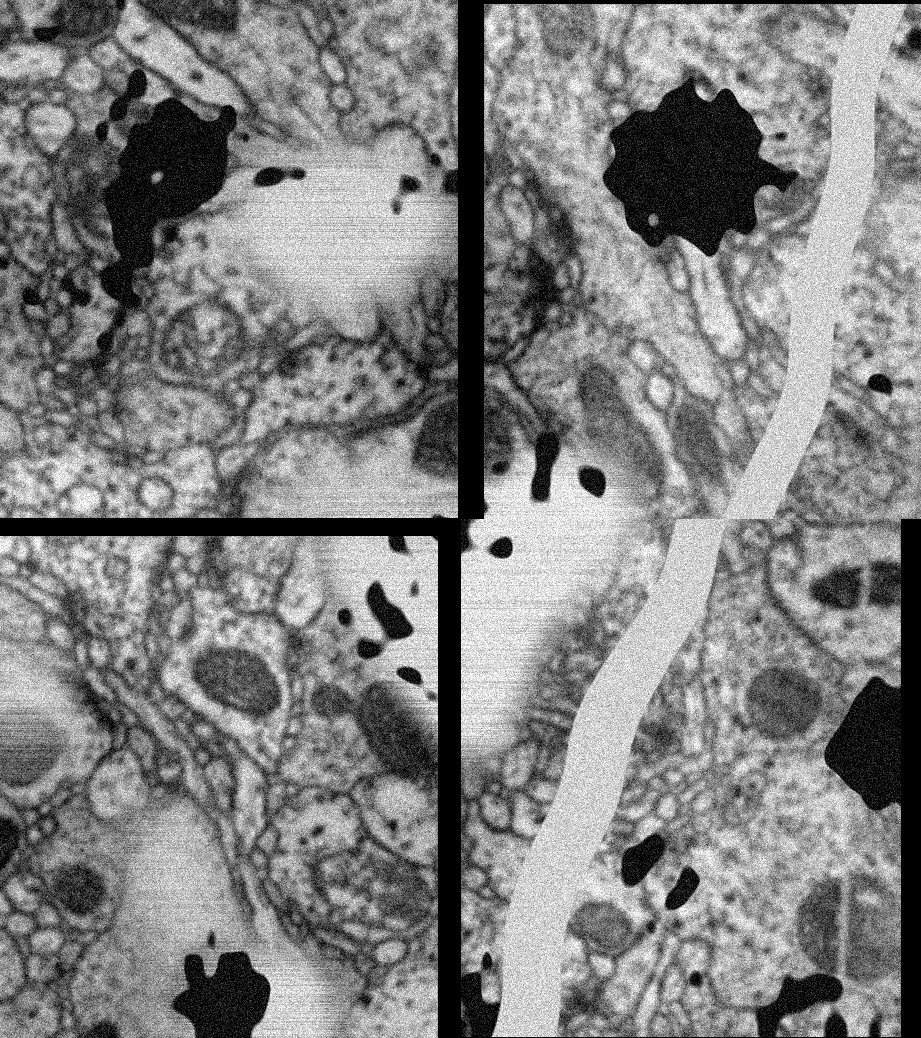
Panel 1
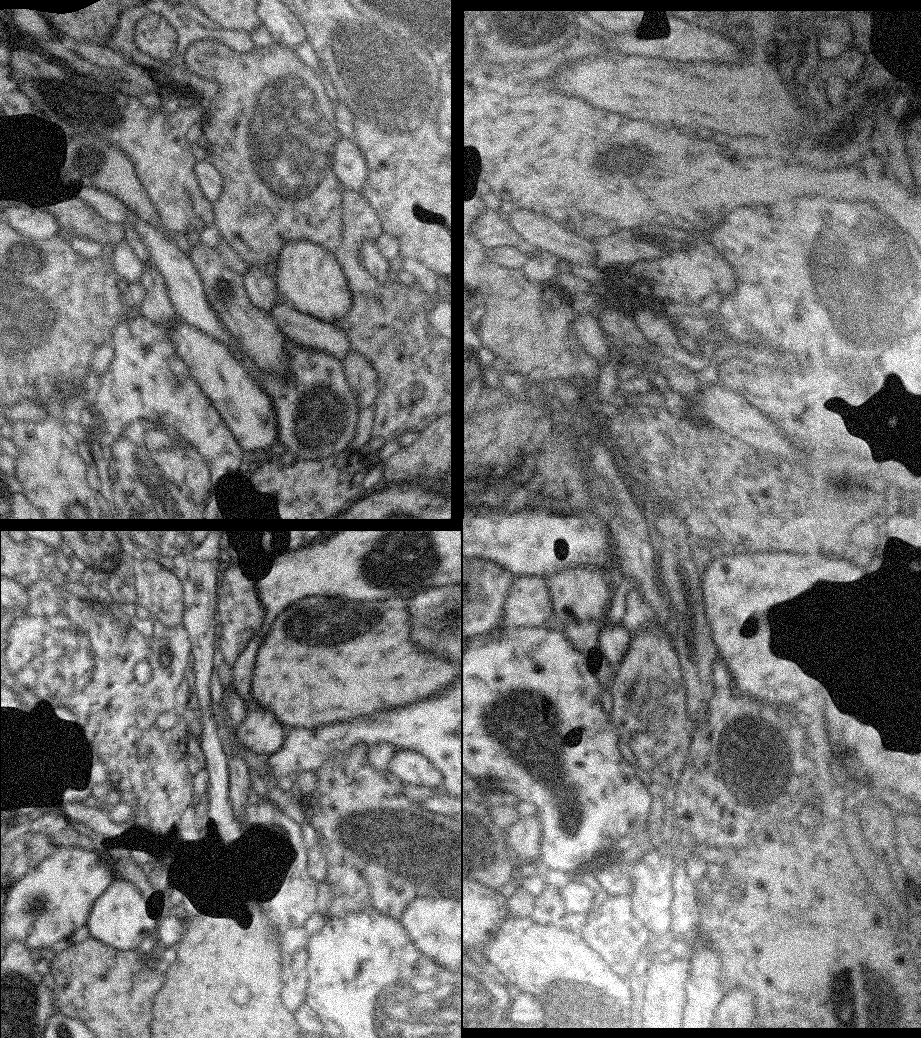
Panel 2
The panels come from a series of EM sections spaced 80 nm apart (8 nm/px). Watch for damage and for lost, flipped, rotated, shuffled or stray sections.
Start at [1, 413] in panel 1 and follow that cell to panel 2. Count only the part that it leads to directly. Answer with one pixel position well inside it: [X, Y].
[8, 594]

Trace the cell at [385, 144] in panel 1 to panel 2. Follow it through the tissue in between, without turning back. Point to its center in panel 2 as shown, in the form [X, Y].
[314, 281]

